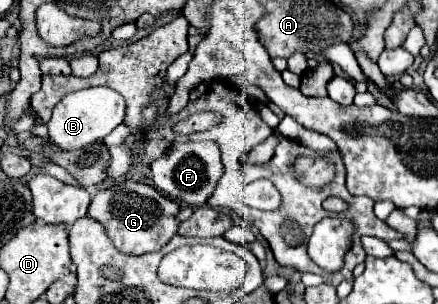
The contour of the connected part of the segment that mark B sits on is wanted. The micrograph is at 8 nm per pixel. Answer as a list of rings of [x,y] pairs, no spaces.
[[[88,87],[66,95],[52,111],[48,125],[48,139],[64,151],[80,149],[104,139],[116,125],[124,121],[124,99],[110,87]]]

